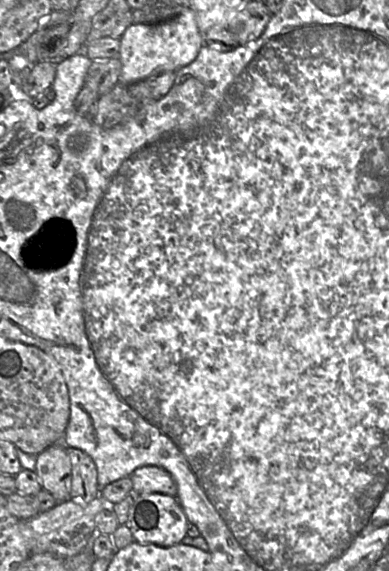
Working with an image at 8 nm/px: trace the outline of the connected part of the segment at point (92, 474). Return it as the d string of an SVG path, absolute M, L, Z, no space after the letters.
M67 448L70 460L70 498L89 502L99 496L97 468L92 458L77 448Z

